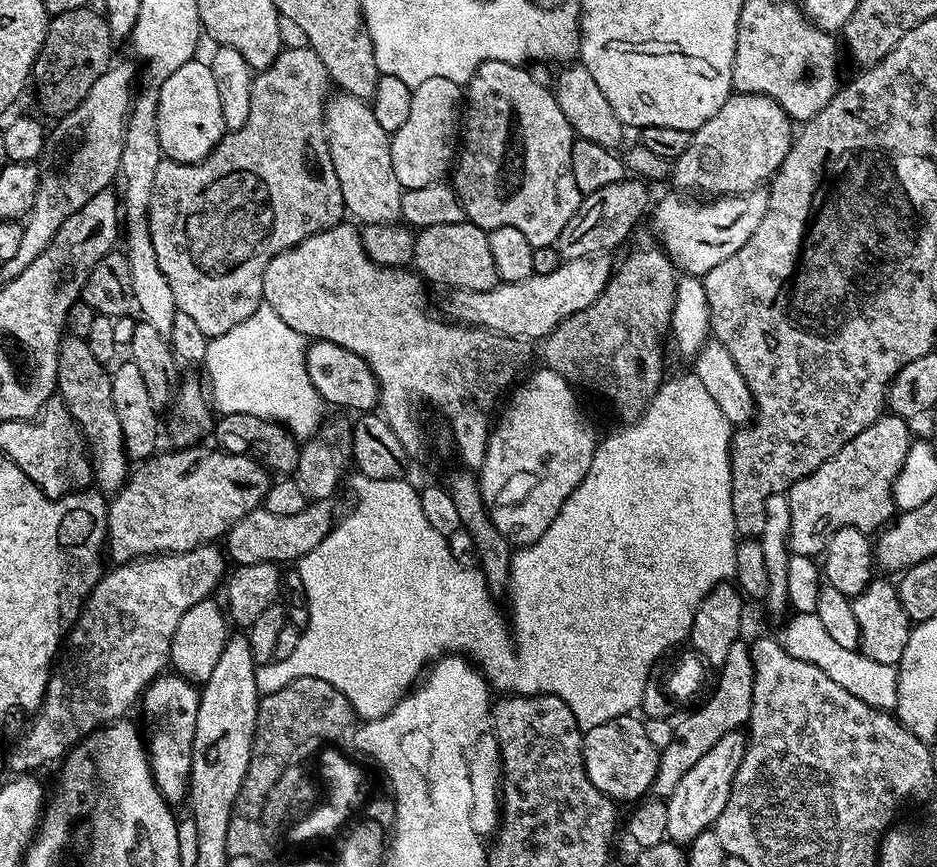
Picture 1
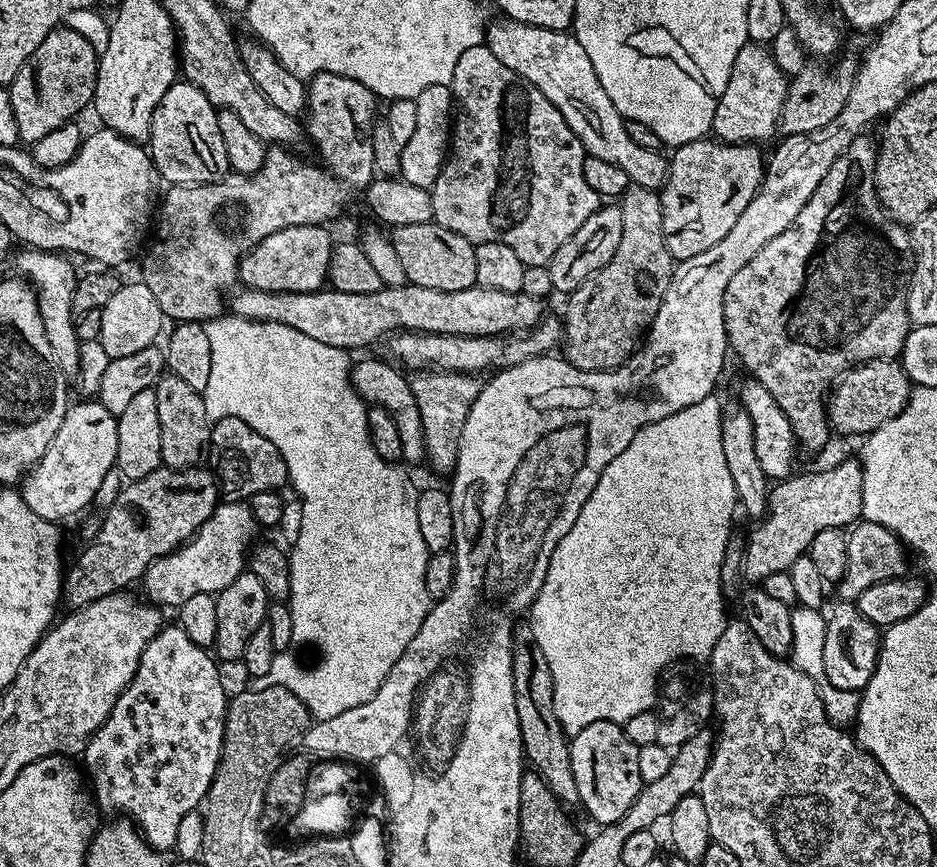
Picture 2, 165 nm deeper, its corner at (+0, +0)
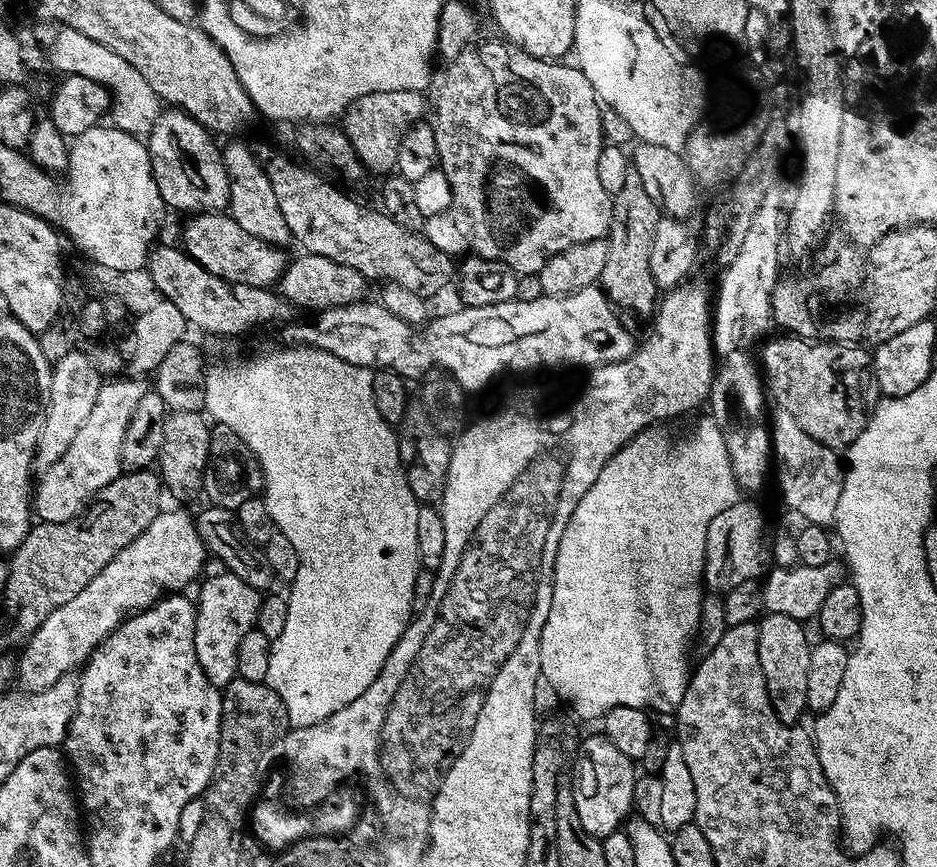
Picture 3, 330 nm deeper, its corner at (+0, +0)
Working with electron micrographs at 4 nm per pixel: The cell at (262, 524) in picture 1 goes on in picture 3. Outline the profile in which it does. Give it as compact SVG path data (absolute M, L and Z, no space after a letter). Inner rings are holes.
M162 510L95 576L71 602L58 606L38 630L29 636L18 652L15 679L25 692L49 688L58 678L83 665L97 647L133 612L156 603L165 594L176 594L201 575L206 549L196 529L196 521L184 512Z

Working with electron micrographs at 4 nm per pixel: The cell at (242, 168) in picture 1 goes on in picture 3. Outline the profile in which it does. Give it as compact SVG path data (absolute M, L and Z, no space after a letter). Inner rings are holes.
M398 90L397 92L375 92L355 100L342 117L342 127L357 152L358 158L369 173L377 172L384 178L395 169L398 162L398 146L402 143L402 134L410 126L425 119L424 111L430 104L424 101L424 92Z

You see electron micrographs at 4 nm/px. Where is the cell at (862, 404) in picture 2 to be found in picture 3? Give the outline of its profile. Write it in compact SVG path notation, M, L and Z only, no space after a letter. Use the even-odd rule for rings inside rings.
M791 334L776 335L780 336L773 340L765 339L758 352L758 363L771 399L773 396L778 407L791 414L798 426L802 426L802 430L806 430L806 434L810 434L810 438L818 441L823 448L847 449L858 434L862 434L868 422L866 408L864 412L864 371L867 373L870 368L869 349L867 352L864 348L856 348L860 346L852 342L813 342Z

